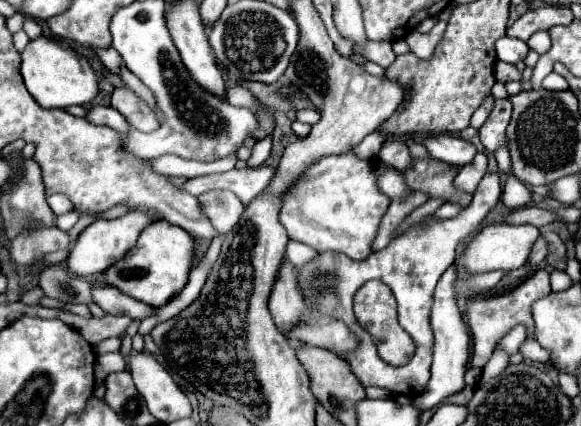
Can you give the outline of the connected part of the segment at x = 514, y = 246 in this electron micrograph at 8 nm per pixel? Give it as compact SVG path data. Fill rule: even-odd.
M488 224L482 228L482 232L466 246L464 254L458 258L460 266L466 266L472 274L476 272L490 272L490 270L506 270L507 272L517 269L526 264L528 254L538 240L540 232L532 224Z

